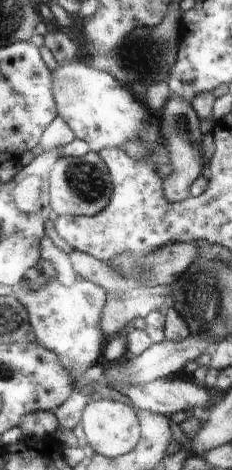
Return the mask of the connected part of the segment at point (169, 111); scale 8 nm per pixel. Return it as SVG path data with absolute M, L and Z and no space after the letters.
M170 99L164 107L164 115L160 113L160 119L164 117L164 125L166 125L166 139L164 139L162 146L166 145L168 148L168 155L172 172L165 179L162 179L162 195L169 203L180 202L189 196L189 189L200 171L202 171L202 133L200 133L200 119L196 117L192 105L184 99Z

